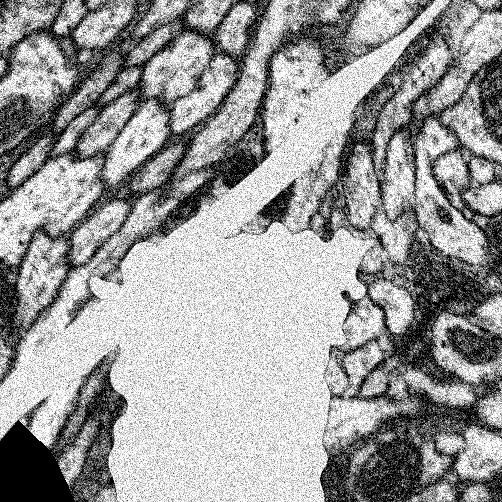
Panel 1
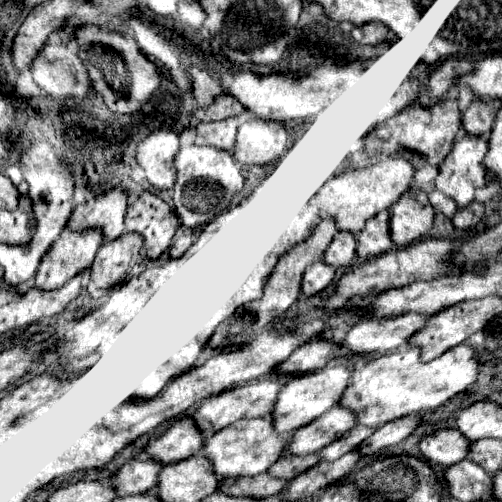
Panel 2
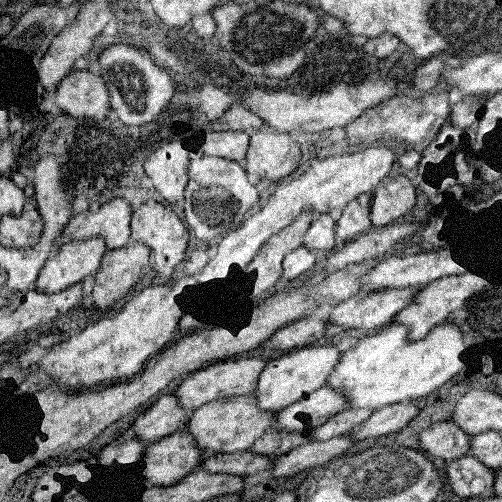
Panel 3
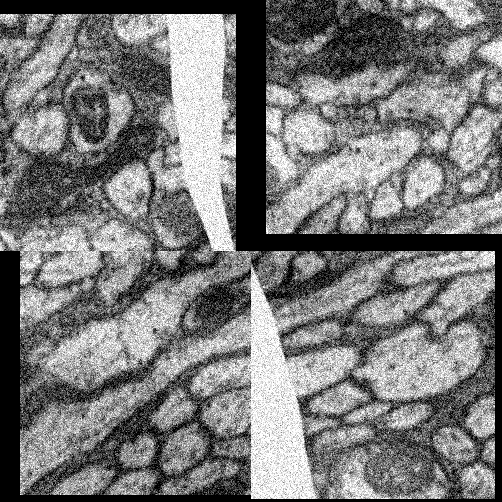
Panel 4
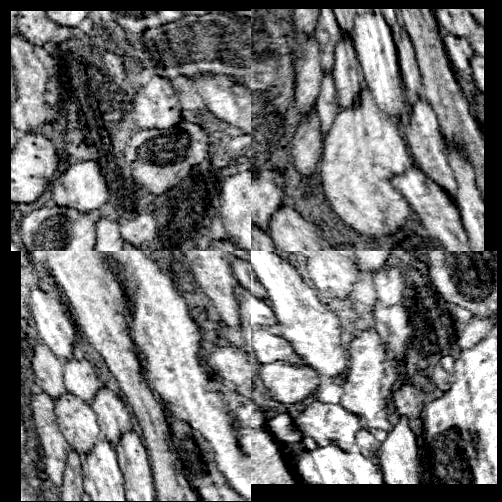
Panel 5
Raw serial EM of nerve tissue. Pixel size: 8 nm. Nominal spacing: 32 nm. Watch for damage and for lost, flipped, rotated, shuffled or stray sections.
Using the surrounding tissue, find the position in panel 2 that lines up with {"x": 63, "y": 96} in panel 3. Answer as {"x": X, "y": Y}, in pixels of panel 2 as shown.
{"x": 43, "y": 77}

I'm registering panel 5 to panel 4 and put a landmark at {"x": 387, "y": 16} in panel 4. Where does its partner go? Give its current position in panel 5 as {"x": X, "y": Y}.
{"x": 458, "y": 345}

